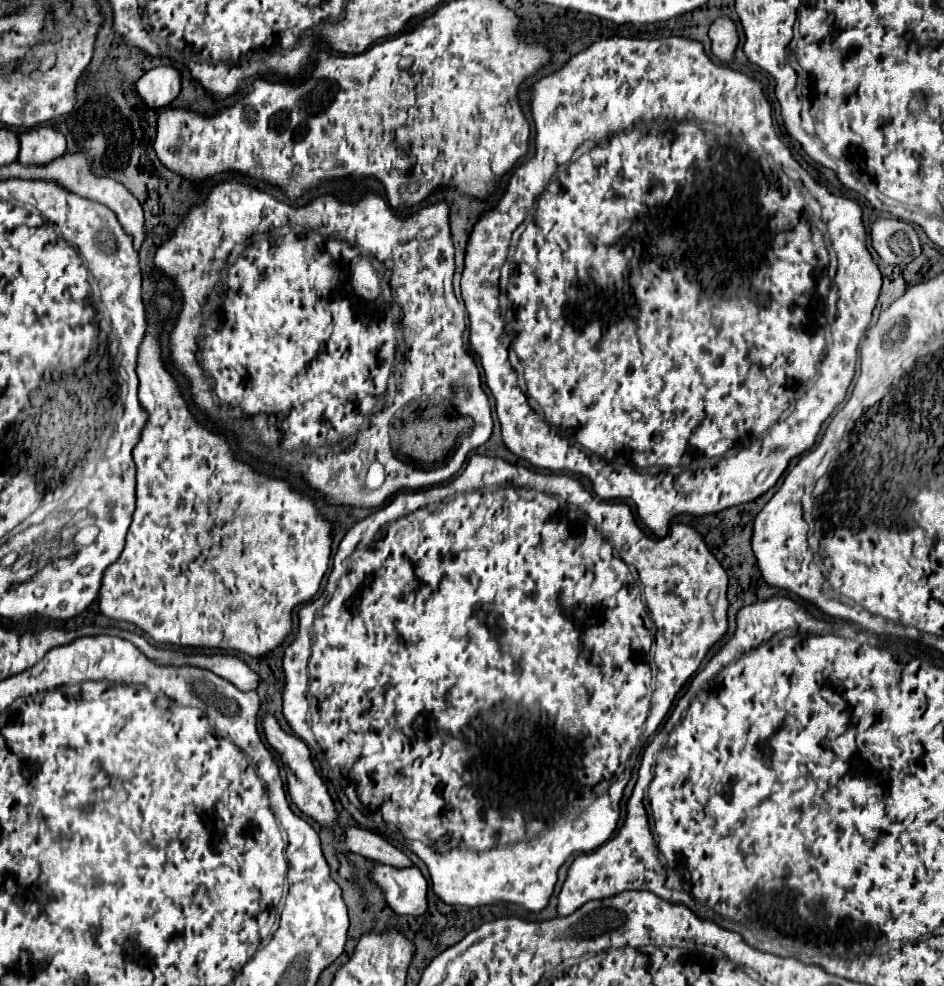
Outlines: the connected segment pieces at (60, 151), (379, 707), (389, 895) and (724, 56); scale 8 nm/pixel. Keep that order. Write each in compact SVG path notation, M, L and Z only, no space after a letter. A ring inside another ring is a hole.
M34 127L18 135L20 139L20 163L22 165L44 165L64 155L66 139L54 127Z
M472 455L472 457L468 459L466 469L464 469L458 477L454 477L452 481L448 481L446 485L434 485L434 487L428 487L428 489L418 489L418 491L416 491L416 489L410 489L410 491L400 491L400 493L396 493L396 495L386 503L386 507L382 507L382 509L370 513L366 519L358 521L358 523L346 533L346 537L340 541L338 550L333 557L332 573L329 575L324 590L324 592L332 593L330 593L330 596L328 595L327 598L322 597L322 599L325 598L324 607L320 607L320 605L322 605L322 599L304 603L304 605L300 607L300 611L298 611L298 631L296 631L292 643L290 643L290 645L286 647L286 651L284 651L284 673L286 673L286 683L284 683L284 691L282 691L284 717L286 717L288 725L292 727L292 731L294 731L302 741L306 741L306 745L308 745L310 749L314 749L314 751L318 753L320 763L322 763L322 765L328 765L328 769L332 771L334 779L338 779L338 787L340 787L340 793L342 793L340 799L342 799L342 801L346 799L346 801L344 801L344 809L354 817L354 821L356 821L358 825L366 827L366 809L378 809L380 815L382 815L382 819L384 819L384 825L394 825L394 827L396 827L396 833L400 833L402 837L406 837L408 845L410 845L412 849L416 849L414 853L426 863L430 875L434 877L434 893L436 893L444 903L448 903L448 905L478 907L478 905L488 905L488 903L494 903L494 901L508 901L508 903L524 905L528 911L538 913L538 911L542 911L542 909L548 905L548 899L550 899L550 895L552 895L552 891L554 891L554 885L556 885L556 881L558 881L558 869L566 863L566 859L568 859L572 853L588 853L588 851L594 851L594 849L598 849L600 845L604 845L604 841L608 841L608 839L612 837L612 833L614 833L614 829L616 829L616 825L618 825L618 819L620 819L620 801L622 801L625 787L616 786L618 783L614 783L614 781L620 779L620 777L624 777L624 772L631 772L632 768L626 768L626 765L628 765L628 759L630 759L632 751L636 749L636 745L638 745L638 741L640 741L644 721L646 721L646 725L644 725L642 741L646 742L649 737L656 733L658 725L662 723L662 719L664 719L666 713L670 711L670 705L672 705L674 697L678 695L678 691L682 689L682 685L698 671L698 667L700 667L700 663L704 661L704 657L708 655L708 651L710 651L720 639L724 639L724 635L728 633L728 607L730 607L730 603L728 603L728 597L726 597L726 589L728 589L728 575L726 575L724 567L722 567L722 565L718 563L718 559L710 553L710 549L706 547L704 539L702 539L692 527L672 523L666 537L650 537L650 535L646 535L646 533L636 525L634 513L632 513L632 509L628 507L626 502L615 501L612 503L612 500L604 501L597 495L592 495L590 491L586 491L586 489L584 489L576 479L572 479L572 477L566 477L566 475L546 475L546 473L530 471L530 469L526 469L526 467L516 467L516 465L504 463L504 459L498 459L498 457ZM572 505L580 507L582 511L574 509ZM628 565L634 565L640 577L638 577L636 571L630 569ZM640 581L642 581L642 585L644 585L644 597L646 597L646 605L648 605L648 609L650 609L650 617L652 617L652 621L656 623L656 629L658 629L658 631L656 631L656 649L654 633L652 633L652 629L650 629L648 623L646 623L648 611L646 611L646 605L644 605L644 601L642 601L642 591L640 591L642 585L640 585ZM560 759L568 759L568 765L560 765ZM504 777L514 777L514 779L518 777L516 781L534 781L534 783L538 781L538 783L544 783L544 787L542 787L542 791L538 791L536 795L534 795L534 789L532 789L532 793L528 795L528 805L526 805L526 809L520 809L516 806L505 807L504 811L502 811L498 805L494 805L494 803L488 801L486 797L500 797L500 795L502 795L502 783L504 783L502 779L504 779ZM590 799L594 799L594 801L592 801L586 809L582 809L578 815L572 815L572 817L568 817L566 821L558 821L552 829L548 829L546 833L542 833L546 825L552 825L556 819L564 819L564 809L566 809L566 807L572 807L570 803L584 805L584 803L588 803Z
M372 863L370 879L382 889L386 903L398 915L422 915L426 911L428 883L418 867L392 867Z
M728 17L716 19L712 23L708 35L712 41L712 53L720 61L730 61L734 55L734 49L738 45L738 33L736 33L736 25L732 23L732 19L728 19Z

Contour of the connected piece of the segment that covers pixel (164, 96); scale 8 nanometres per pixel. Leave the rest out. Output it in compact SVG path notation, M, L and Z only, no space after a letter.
M154 67L138 79L136 91L150 109L162 109L178 97L180 73L174 67Z

